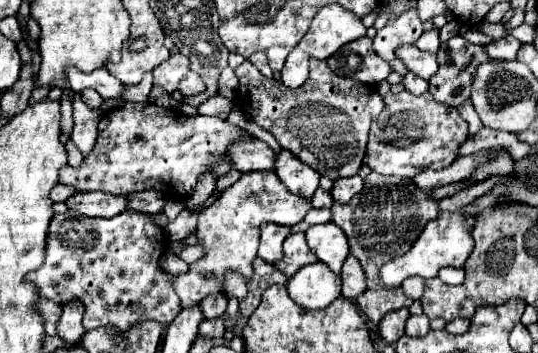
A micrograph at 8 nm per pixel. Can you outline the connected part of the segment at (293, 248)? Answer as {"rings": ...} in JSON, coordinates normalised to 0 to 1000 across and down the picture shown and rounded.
{"rings":[[[543,660],[528,683],[528,728],[509,745],[532,785],[543,785],[558,756],[587,745],[591,728],[572,705],[565,660]]]}

